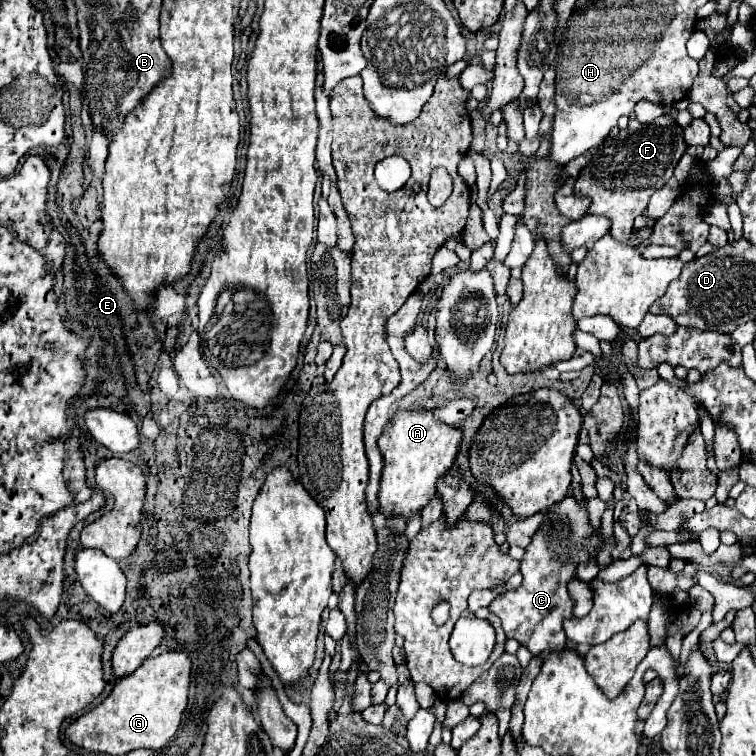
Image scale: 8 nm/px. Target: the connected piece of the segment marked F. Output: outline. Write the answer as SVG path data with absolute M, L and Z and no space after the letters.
M662 114L650 124L640 124L636 118L632 118L626 130L620 130L618 136L606 138L602 146L598 146L598 150L592 154L592 162L588 162L578 176L574 192L592 200L590 214L602 214L612 220L610 234L616 240L628 240L634 218L644 214L650 196L672 178L674 166L684 152L684 130L678 126L674 116Z

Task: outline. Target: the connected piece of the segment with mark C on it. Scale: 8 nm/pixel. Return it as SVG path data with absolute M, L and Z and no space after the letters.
M568 496L548 510L548 518L524 552L520 566L520 572L524 576L522 586L498 596L488 606L488 610L502 620L502 628L508 638L516 638L534 656L564 650L566 634L562 630L562 622L566 618L572 618L574 608L566 586L574 578L574 568L580 562L592 558L590 552L596 544L598 536L594 536L594 530L588 524L586 500L576 502L572 496Z

